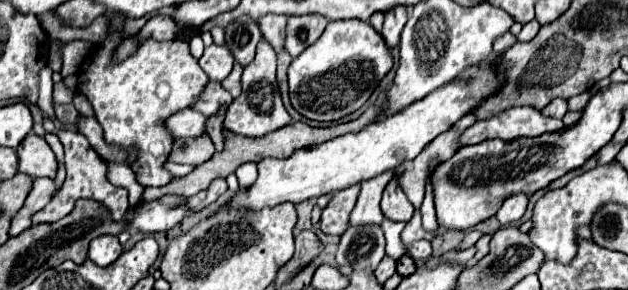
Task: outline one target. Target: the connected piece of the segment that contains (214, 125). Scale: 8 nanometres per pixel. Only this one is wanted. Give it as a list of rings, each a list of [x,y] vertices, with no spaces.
[[[222,106],[218,115],[210,116],[206,123],[207,132],[209,133],[217,152],[222,151],[224,148],[224,137],[221,132],[224,116],[225,107]]]

